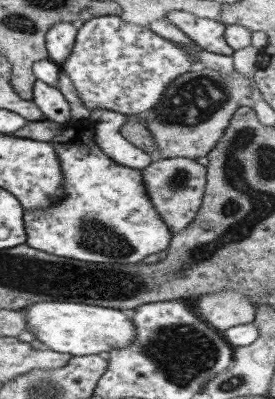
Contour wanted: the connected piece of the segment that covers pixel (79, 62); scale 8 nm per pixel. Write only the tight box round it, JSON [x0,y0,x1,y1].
[60,16,196,116]

